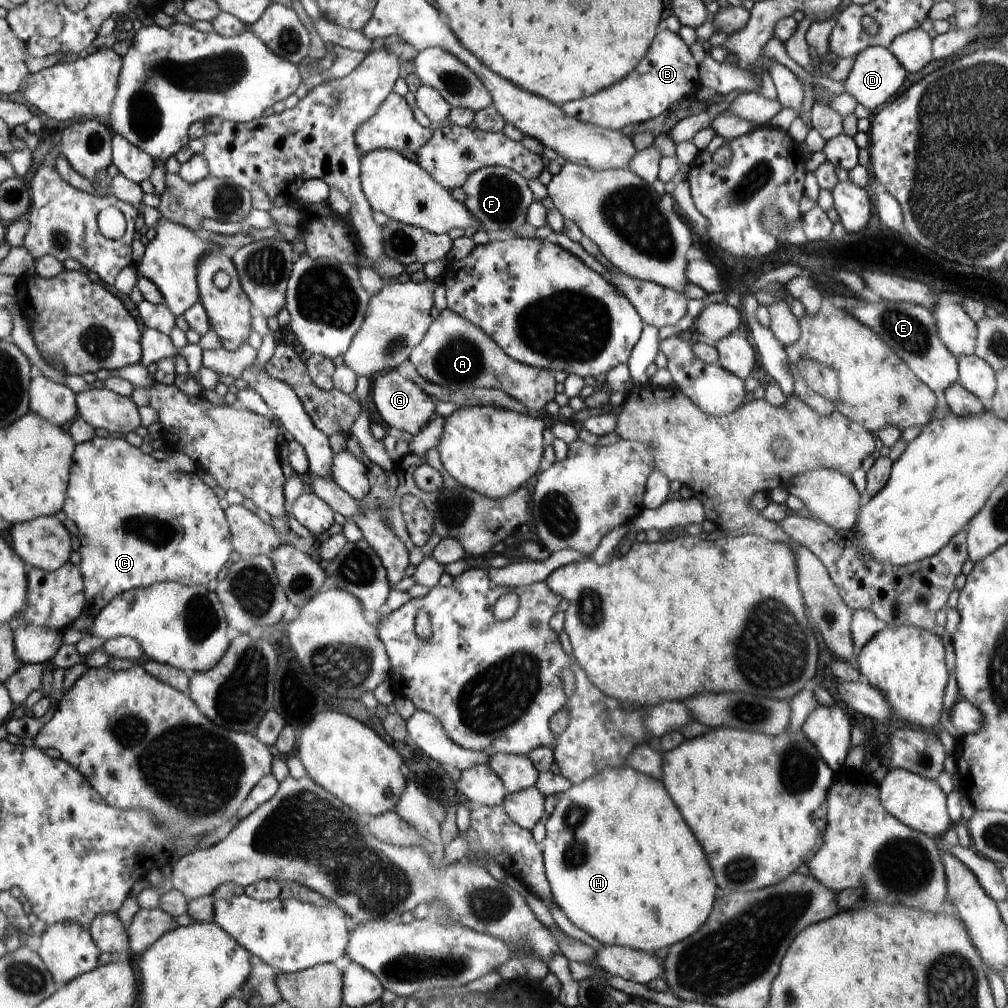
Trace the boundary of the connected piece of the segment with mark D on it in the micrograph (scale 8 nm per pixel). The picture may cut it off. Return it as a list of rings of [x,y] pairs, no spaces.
[[[868,47],[856,56],[852,70],[844,81],[844,92],[850,94],[858,105],[865,106],[868,110],[876,110],[900,90],[906,72],[907,70],[886,47]]]

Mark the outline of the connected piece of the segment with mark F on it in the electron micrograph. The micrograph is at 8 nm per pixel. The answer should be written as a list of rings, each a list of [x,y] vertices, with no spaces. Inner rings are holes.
[[[506,167],[478,169],[468,180],[465,180],[461,188],[465,196],[463,205],[486,232],[502,232],[502,230],[516,232],[526,224],[528,207],[535,201],[528,187],[528,181]]]

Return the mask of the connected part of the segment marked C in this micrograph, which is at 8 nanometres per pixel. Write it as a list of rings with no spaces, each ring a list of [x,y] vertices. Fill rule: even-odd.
[[[95,436],[75,446],[63,511],[78,527],[81,544],[78,568],[86,599],[84,614],[96,618],[115,596],[164,581],[206,587],[226,566],[233,548],[224,511],[218,505],[219,498],[196,472],[182,472],[174,460],[176,454],[169,454],[167,461],[154,459],[126,439]]]

